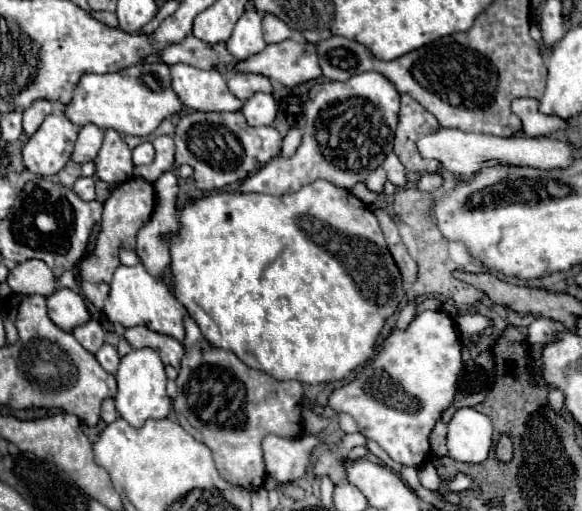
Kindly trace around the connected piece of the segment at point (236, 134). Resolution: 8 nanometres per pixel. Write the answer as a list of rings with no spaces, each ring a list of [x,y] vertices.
[[[199,113],[181,115],[175,127],[175,165],[191,165],[195,171],[195,187],[201,191],[225,189],[243,181],[249,173],[269,163],[281,153],[283,137],[275,127],[249,127],[243,113]]]

